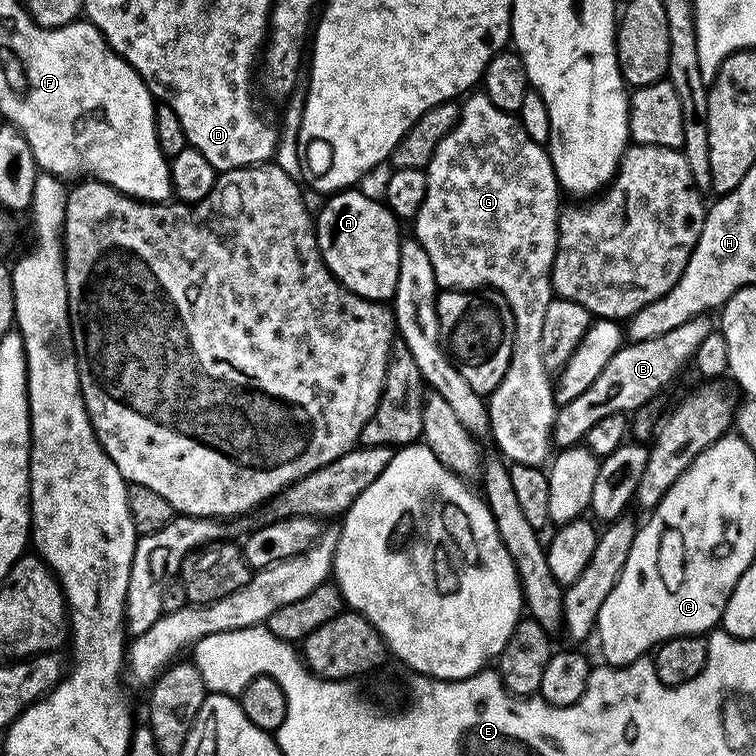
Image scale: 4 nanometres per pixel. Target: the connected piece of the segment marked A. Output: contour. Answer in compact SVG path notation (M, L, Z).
M345 190L327 197L328 205L314 220L316 245L339 284L362 299L388 302L395 297L398 286L401 225L387 204L356 191L360 190Z

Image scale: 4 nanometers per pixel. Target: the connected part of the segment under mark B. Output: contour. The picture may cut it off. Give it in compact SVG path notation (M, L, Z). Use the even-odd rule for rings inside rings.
M705 314L682 322L682 326L678 326L678 330L670 330L670 334L625 343L610 358L605 369L588 389L569 404L559 405L554 429L555 443L561 449L579 445L590 428L595 423L602 422L602 418L615 412L632 414L638 408L651 405L651 400L683 370L684 363L687 360L689 363L695 357L698 346L702 346L706 339L706 334L713 331L713 317Z

